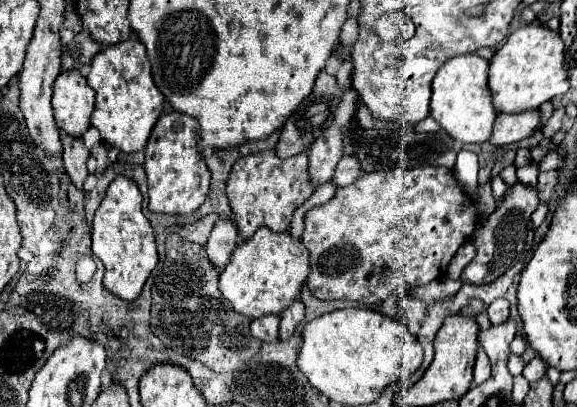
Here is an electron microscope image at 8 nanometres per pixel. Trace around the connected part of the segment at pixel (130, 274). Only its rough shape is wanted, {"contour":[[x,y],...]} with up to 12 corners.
{"contour":[[116,177],[92,221],[104,287],[142,293],[158,263],[142,195]]}

